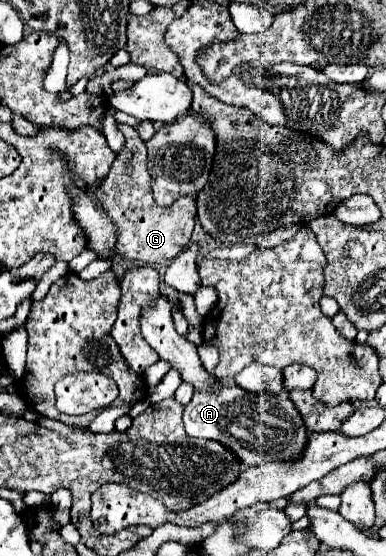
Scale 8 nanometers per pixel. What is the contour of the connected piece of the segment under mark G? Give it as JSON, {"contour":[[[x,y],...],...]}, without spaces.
{"contour":[[[119,125],[119,131],[125,135],[125,147],[121,155],[113,161],[105,183],[95,191],[97,201],[103,205],[105,213],[119,227],[115,253],[125,259],[141,261],[147,265],[165,263],[179,255],[179,251],[189,243],[193,225],[195,225],[195,199],[179,197],[169,207],[159,207],[151,195],[149,171],[147,171],[147,149],[139,133],[133,127]]]}

